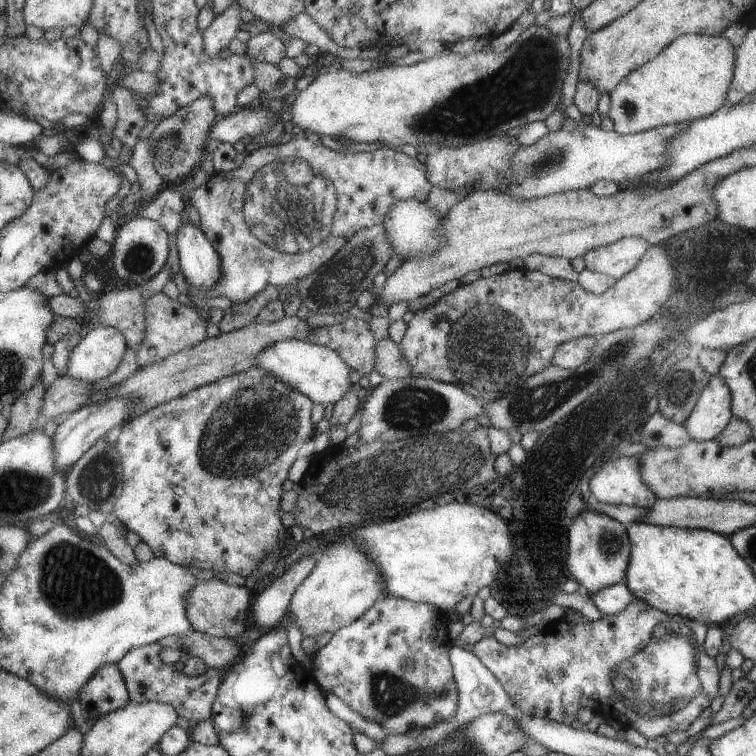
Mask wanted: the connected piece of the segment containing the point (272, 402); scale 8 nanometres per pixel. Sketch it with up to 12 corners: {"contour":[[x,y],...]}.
{"contour":[[261,368],[118,430],[113,514],[243,579],[285,542],[311,399]]}

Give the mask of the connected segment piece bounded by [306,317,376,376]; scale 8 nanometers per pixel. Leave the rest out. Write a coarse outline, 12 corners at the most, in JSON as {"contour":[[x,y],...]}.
{"contour":[[368,322],[311,329],[306,340],[329,347],[347,366],[368,375],[375,342]]}

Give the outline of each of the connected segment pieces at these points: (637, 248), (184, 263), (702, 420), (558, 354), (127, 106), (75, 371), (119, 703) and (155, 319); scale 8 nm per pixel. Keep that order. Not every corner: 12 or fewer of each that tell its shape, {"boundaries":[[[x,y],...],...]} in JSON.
{"boundaries":[[[625,237],[582,254],[585,269],[621,278],[649,244]],[[183,222],[175,233],[186,284],[211,288],[219,256],[203,231]],[[710,376],[690,417],[690,439],[715,439],[727,427],[732,392]],[[595,337],[559,344],[551,365],[575,370],[585,364]],[[116,85],[110,100],[117,121],[111,134],[133,148],[147,118],[131,89]],[[113,327],[83,331],[63,377],[89,384],[117,368],[125,349]],[[116,663],[79,688],[91,720],[123,708],[129,694]],[[157,292],[144,304],[136,364],[191,348],[205,322],[186,305]]]}

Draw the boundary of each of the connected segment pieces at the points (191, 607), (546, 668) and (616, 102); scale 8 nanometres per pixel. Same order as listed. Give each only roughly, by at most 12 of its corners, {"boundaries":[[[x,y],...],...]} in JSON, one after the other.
{"boundaries":[[[198,580],[186,594],[191,628],[245,632],[248,588]],[[637,599],[473,645],[509,702],[661,740],[718,694],[702,623]],[[685,33],[611,92],[626,135],[680,124],[726,101],[735,54]]]}

